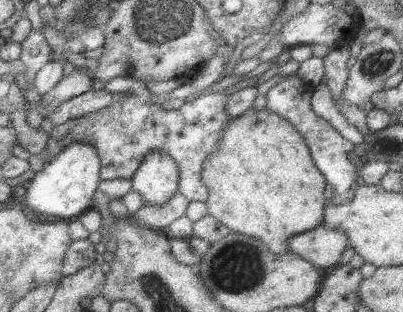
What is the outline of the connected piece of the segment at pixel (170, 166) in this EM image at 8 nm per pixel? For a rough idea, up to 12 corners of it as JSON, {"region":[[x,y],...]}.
{"region":[[151,152],[132,180],[144,203],[180,191],[173,156]]}

